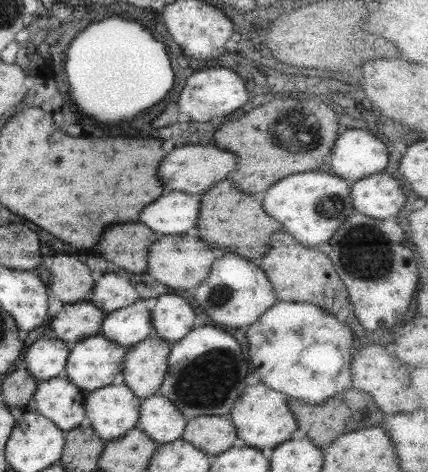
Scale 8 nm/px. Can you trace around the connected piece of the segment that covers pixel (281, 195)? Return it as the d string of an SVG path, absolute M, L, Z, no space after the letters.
M305 172L291 174L275 182L273 188L265 192L263 210L271 218L283 224L283 228L306 247L316 247L327 242L333 232L345 222L345 218L355 212L349 194L350 182L337 176L321 174L321 172Z

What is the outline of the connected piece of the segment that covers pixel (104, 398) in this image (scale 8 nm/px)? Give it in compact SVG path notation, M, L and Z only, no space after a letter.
M117 380L84 393L85 424L105 442L120 438L136 426L141 400Z

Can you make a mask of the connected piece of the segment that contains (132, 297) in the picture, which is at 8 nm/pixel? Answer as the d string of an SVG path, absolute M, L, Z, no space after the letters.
M106 273L99 282L95 282L90 292L93 294L93 298L89 302L93 303L93 306L99 308L104 314L139 301L133 286L115 274Z

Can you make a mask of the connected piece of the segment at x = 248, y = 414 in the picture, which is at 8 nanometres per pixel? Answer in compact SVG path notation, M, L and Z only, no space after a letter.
M263 384L257 386L247 386L237 402L231 406L231 412L228 412L231 424L236 430L236 443L243 446L258 449L275 448L281 442L289 440L291 432L296 429L296 422L293 420L293 414L287 408L287 398L279 392L269 390Z

